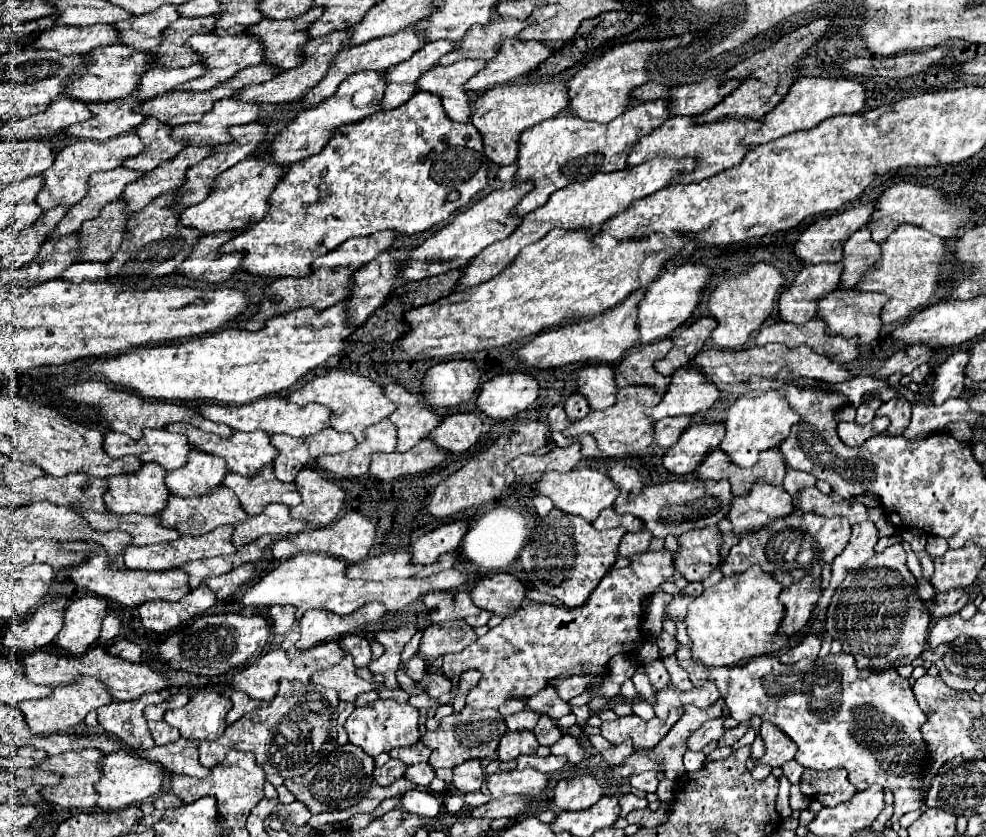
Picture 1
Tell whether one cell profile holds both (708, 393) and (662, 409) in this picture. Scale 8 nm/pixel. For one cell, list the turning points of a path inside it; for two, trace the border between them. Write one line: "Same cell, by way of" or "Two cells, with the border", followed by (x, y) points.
Same cell, by way of (675, 407)

